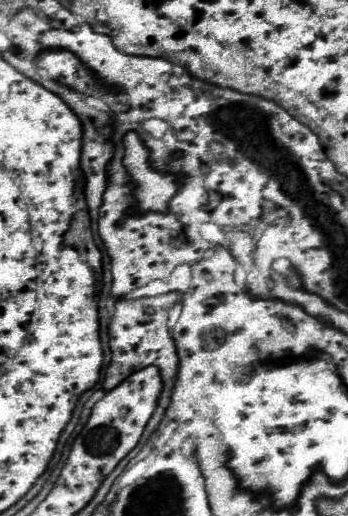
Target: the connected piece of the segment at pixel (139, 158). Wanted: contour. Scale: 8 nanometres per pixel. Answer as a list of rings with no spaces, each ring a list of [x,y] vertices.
[[[128,133],[124,137],[126,145],[126,157],[124,165],[132,177],[132,181],[138,185],[134,195],[138,199],[138,211],[166,211],[168,201],[176,193],[178,185],[172,175],[162,175],[154,171],[148,163],[148,149],[142,145],[140,137],[136,133]]]

